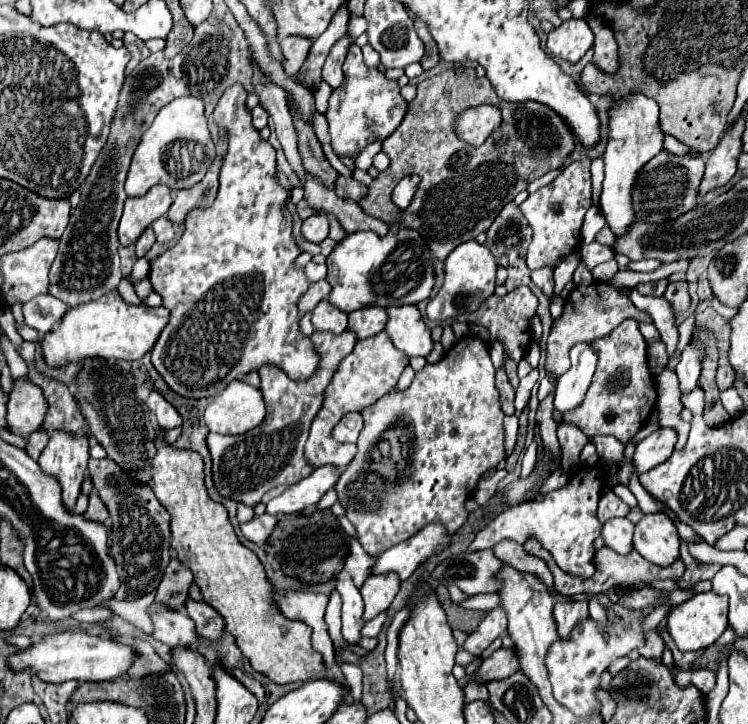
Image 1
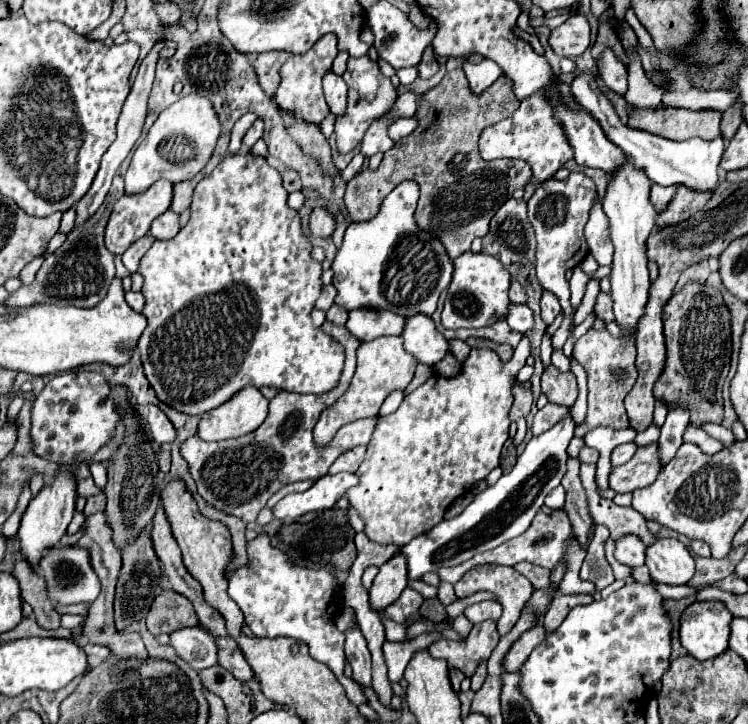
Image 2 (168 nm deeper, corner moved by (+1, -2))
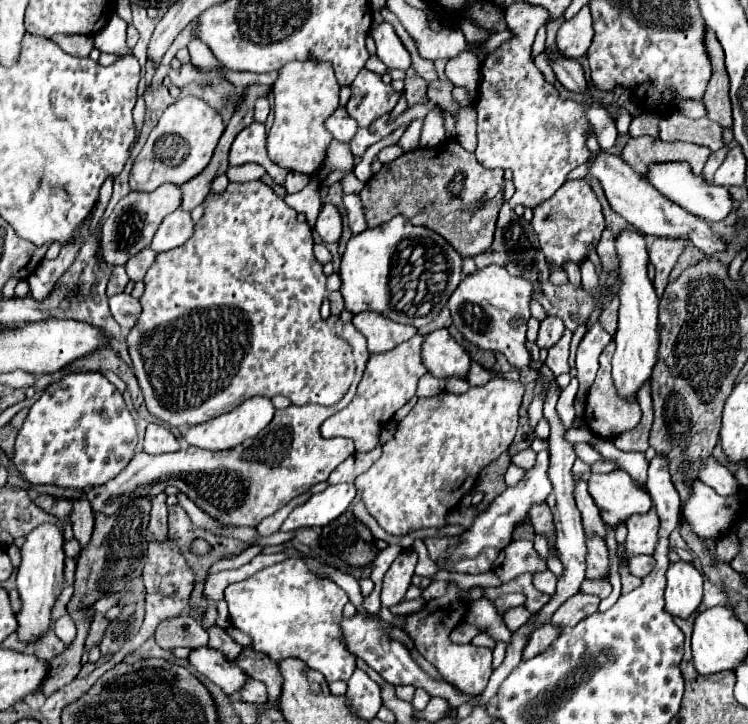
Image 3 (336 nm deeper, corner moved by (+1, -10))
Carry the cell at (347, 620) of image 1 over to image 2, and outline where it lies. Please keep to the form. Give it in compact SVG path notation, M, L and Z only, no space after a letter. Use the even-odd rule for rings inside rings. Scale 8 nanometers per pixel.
M357 622L345 630L345 658L353 668L353 680L371 686L371 654Z

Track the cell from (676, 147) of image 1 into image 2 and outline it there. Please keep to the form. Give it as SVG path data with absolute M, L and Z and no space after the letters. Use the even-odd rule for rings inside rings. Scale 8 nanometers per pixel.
M581 72L573 84L571 84L571 92L575 96L575 100L587 110L591 112L591 116L595 116L605 132L605 136L617 144L637 168L645 168L647 176L661 184L661 186L671 186L671 184L679 184L679 186L687 186L693 190L715 190L721 182L719 178L719 162L721 156L725 152L725 138L717 136L715 140L701 140L701 138L693 138L693 140L685 140L685 142L675 142L675 140L667 140L663 136L645 132L645 130L635 130L629 126L623 126L621 120L617 118L613 106L609 104L609 100L601 94L601 90L597 88L597 84L593 82L593 76L587 72Z

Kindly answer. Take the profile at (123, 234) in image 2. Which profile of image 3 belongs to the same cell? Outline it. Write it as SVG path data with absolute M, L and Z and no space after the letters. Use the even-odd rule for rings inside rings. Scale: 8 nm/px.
M163 184L155 192L147 192L147 194L129 192L127 196L123 196L101 226L105 262L109 266L115 266L115 264L125 266L131 256L135 256L137 252L141 252L143 248L147 248L151 244L163 218L167 214L171 214L173 210L177 210L179 206L181 206L181 188L175 184Z

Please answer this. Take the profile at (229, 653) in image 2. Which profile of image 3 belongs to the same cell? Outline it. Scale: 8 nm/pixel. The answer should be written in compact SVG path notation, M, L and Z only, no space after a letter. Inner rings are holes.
M253 680L253 684L249 684L249 688L245 688L245 692L241 692L241 698L245 702L251 702L251 704L265 704L267 702L265 684Z

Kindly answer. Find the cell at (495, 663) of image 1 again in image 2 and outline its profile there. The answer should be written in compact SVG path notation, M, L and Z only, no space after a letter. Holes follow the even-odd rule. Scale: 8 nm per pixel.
M535 624L531 630L527 630L527 632L523 632L521 636L519 636L519 640L515 640L513 642L513 646L509 648L509 652L505 654L505 662L503 662L503 668L505 668L505 672L515 672L515 670L519 670L523 664L525 664L525 660L529 658L529 654L533 652L533 648L537 646L537 644L541 644L541 640L545 640L545 628L541 626L541 624Z

